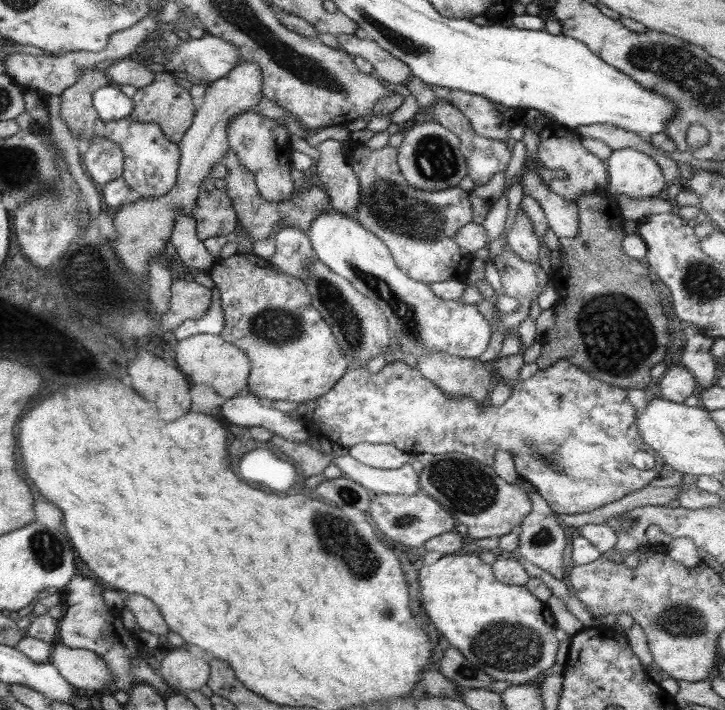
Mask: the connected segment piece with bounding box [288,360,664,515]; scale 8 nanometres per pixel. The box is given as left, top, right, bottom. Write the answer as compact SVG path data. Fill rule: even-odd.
M400 360L386 362L376 373L370 373L366 364L351 366L327 393L314 401L300 403L296 411L288 414L302 422L310 434L332 440L342 451L360 443L391 444L409 454L465 454L486 466L494 464L494 454L498 450L510 451L519 476L535 486L552 512L559 515L592 511L639 491L654 478L659 479L664 465L662 458L644 444L636 430L638 411L628 400L627 388L601 382L565 360L538 369L533 376L518 381L510 398L502 405L490 405L487 401L480 405L472 397L450 397L434 382L424 378L418 368ZM639 450L650 451L656 456L655 467L640 470L632 465L632 457Z

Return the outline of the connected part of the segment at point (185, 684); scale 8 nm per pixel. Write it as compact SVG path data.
M186 647L170 652L160 662L160 676L173 690L199 690L207 684L210 671L209 664L192 656Z

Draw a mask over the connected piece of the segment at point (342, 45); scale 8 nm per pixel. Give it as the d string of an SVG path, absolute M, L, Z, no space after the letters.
M340 34L337 36L339 48L351 56L361 56L372 66L374 75L393 88L405 89L410 81L411 70L407 64L392 56L378 43L368 38L362 39L355 34Z

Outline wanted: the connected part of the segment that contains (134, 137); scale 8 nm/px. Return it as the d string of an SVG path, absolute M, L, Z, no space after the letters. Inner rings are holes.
M126 117L104 124L104 137L120 146L123 152L123 180L141 198L158 198L176 184L180 163L180 149L169 142L161 127L154 122L138 122Z

